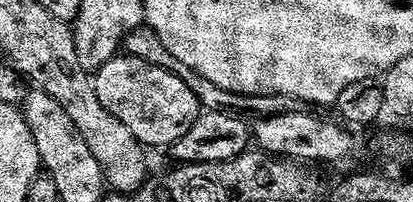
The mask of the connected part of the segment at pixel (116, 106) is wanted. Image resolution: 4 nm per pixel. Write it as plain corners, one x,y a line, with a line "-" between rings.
118,54
103,62
92,73
95,94
140,144
165,144
172,146
183,134
195,118
201,115
203,105
197,101
193,88
185,76
171,74
163,66
155,66
151,62
143,62
143,58
135,58

